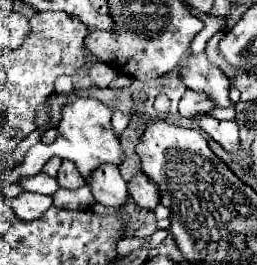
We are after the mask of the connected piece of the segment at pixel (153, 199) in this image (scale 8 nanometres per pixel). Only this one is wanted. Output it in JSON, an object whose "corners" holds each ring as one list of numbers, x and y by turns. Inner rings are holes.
{"corners":[[138,172,130,182,128,182,128,188,130,188,130,194,134,196,136,204,140,208,146,208,146,210,154,210,158,206,158,188,154,188,154,184,150,184,150,180]]}

